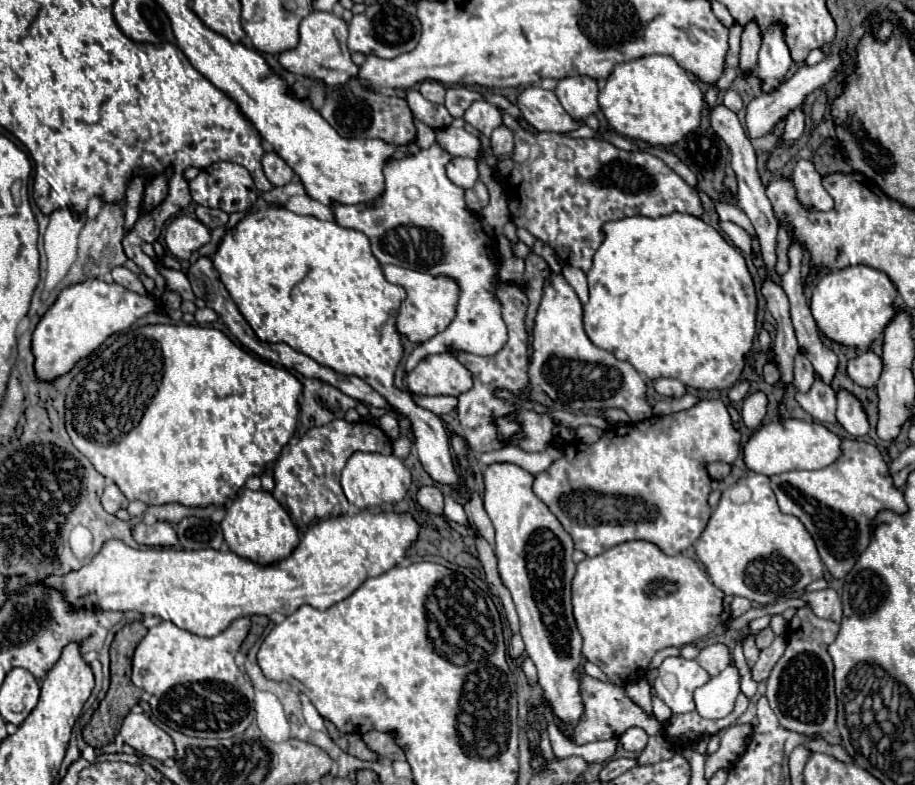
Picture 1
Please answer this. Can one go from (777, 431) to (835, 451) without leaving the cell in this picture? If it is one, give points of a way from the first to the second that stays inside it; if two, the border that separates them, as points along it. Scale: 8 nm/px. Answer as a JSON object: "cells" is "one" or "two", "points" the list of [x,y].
{"cells":"one","points":[[777,432],[817,439]]}

